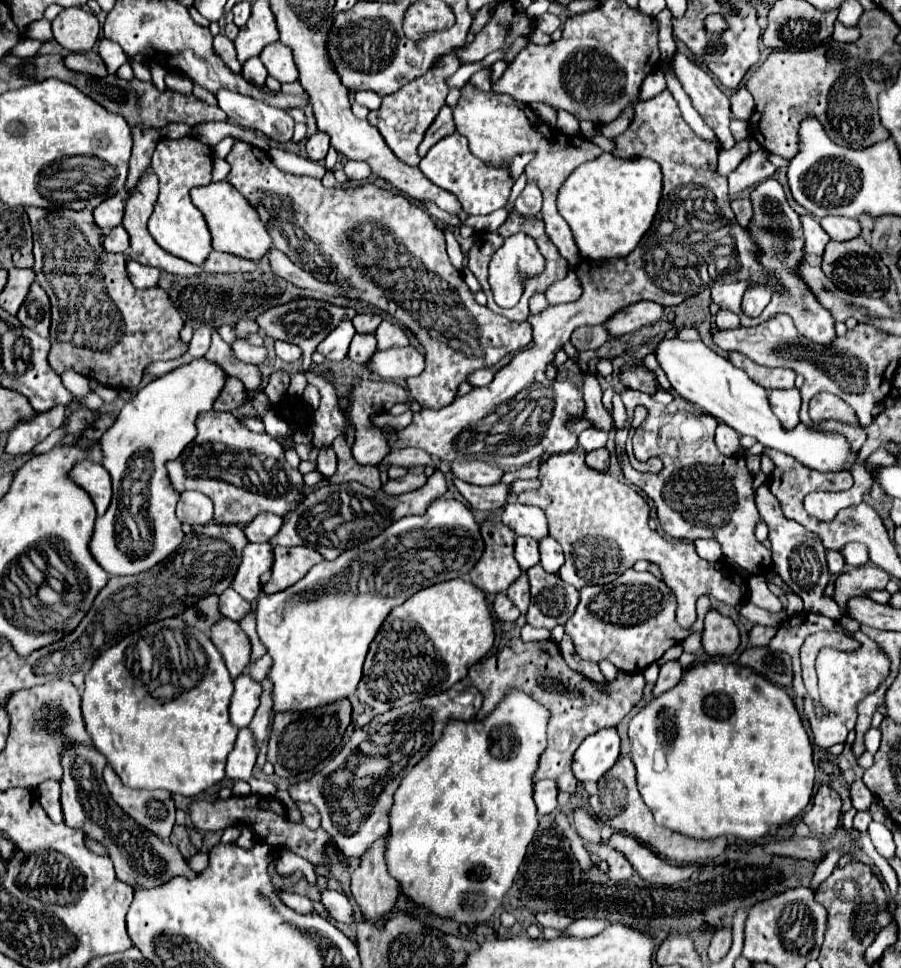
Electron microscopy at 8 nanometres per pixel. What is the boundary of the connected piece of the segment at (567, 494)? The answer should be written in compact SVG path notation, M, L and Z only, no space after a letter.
M575 449L569 453L557 453L551 455L545 463L539 465L539 477L541 481L539 489L531 489L531 491L523 491L517 495L517 503L521 505L535 505L541 507L549 519L549 535L555 537L563 551L565 551L565 565L559 569L559 577L573 585L575 589L581 589L585 585L603 585L603 583L611 583L615 581L623 571L627 571L629 567L633 567L635 561L649 561L659 565L663 581L677 595L677 623L681 627L691 627L697 618L696 601L707 593L711 593L713 597L717 597L717 601L727 603L731 607L737 607L741 603L747 601L749 597L749 589L747 583L743 579L743 575L729 563L725 561L717 561L717 563L709 563L705 559L701 559L695 552L693 542L678 541L671 543L665 541L657 531L649 529L649 505L647 501L629 485L617 481L615 477L607 475L607 473L595 473L585 465L585 451L583 449Z

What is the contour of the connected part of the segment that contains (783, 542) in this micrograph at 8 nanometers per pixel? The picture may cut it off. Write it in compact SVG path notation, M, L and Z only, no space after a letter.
M759 487L755 491L755 505L757 511L761 515L761 519L767 523L769 527L769 543L771 543L771 553L773 553L773 569L775 573L789 585L789 589L793 593L797 593L803 603L805 603L805 611L809 613L817 613L823 617L829 617L833 621L841 619L841 609L835 603L833 597L827 597L825 585L829 581L829 571L827 571L827 561L825 561L825 547L821 545L821 539L807 531L803 525L799 525L797 521L789 521L783 517L779 501L771 495L771 491L767 487Z

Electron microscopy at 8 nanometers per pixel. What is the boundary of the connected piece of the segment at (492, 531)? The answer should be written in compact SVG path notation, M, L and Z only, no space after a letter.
M485 519L481 523L481 537L485 543L483 555L471 569L471 581L483 589L487 595L505 593L507 587L519 579L521 569L513 557L515 533L495 519Z

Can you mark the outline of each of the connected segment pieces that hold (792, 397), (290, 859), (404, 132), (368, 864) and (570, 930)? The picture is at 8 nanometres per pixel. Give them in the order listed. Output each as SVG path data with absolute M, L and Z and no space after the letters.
M793 387L793 389L771 389L769 391L769 405L785 429L793 429L799 423L801 395L799 395L797 387Z
M279 851L279 853L275 855L275 865L277 865L277 871L279 871L281 875L289 875L289 873L301 871L301 873L307 877L309 885L315 885L317 875L315 875L315 871L313 871L313 865L311 865L309 861L305 861L303 857L293 855L291 851Z
M447 53L441 57L441 61L435 69L431 69L427 75L403 85L403 89L399 89L397 93L383 97L381 107L377 111L369 113L369 117L367 117L369 123L379 129L379 133L383 135L389 149L397 155L397 159L405 161L407 165L419 165L421 159L417 155L417 147L423 141L427 127L433 123L439 109L445 105L445 97L449 93L445 79L449 75L453 75L457 69L459 69L457 57L453 53Z
M379 837L379 841L375 841L375 845L371 845L371 849L367 849L367 853L363 853L363 857L359 857L359 863L351 871L351 895L357 901L359 909L363 911L365 919L373 921L375 925L377 925L377 921L381 923L389 915L389 911L395 907L397 895L399 895L399 881L395 881L391 877L391 873L387 871L385 845L387 845L387 837Z
M577 919L565 931L561 931L559 935L567 935L567 937L595 937L605 927L609 927L609 923L601 921L601 919Z

